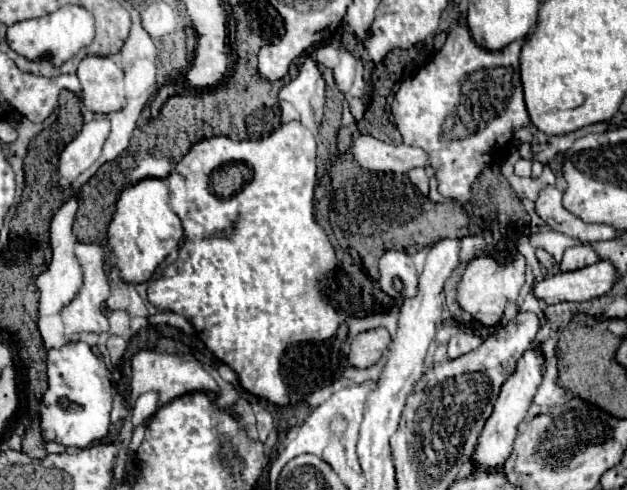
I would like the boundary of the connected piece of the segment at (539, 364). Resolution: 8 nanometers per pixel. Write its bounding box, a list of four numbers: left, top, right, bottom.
[472,346,546,474]

